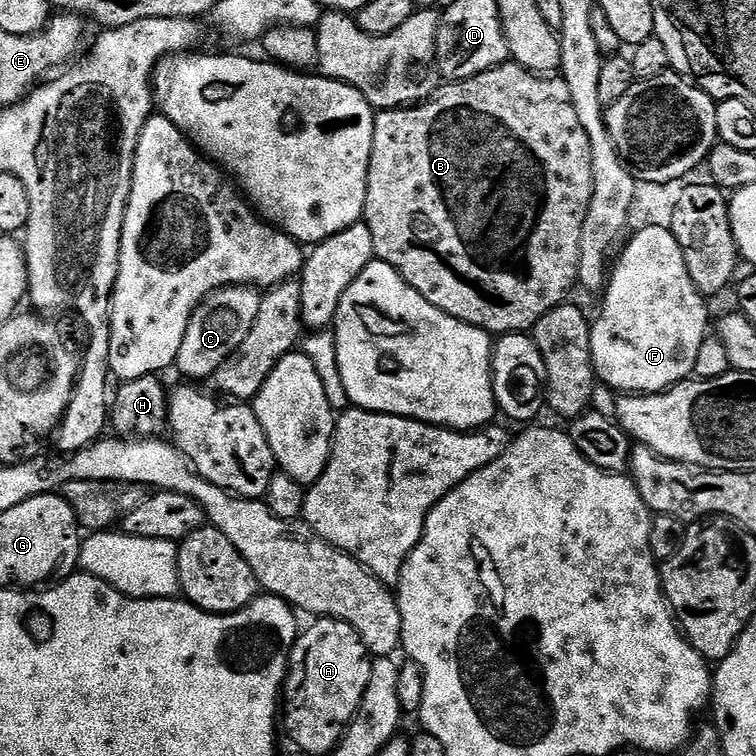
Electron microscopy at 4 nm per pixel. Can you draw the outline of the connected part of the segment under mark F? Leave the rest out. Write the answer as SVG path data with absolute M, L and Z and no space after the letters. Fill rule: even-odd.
M650 226L649 229L633 231L631 233L632 241L628 245L623 245L624 253L615 261L611 269L606 291L603 293L604 305L600 308L600 317L594 320L592 324L592 361L596 367L596 374L601 385L609 384L620 394L651 394L654 392L665 392L667 388L673 388L675 384L689 379L694 373L694 362L698 358L698 349L702 347L704 337L709 335L710 324L708 328L708 308L706 298L694 286L690 278L690 270L686 270L686 258L682 254L682 246L678 246L678 238L674 238L671 228L662 226Z

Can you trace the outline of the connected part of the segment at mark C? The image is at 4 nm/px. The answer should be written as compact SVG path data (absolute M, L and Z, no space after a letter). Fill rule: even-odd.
M251 286L235 288L217 288L211 292L194 310L190 318L190 326L186 326L186 334L182 338L182 346L178 350L175 371L180 371L184 378L192 382L207 381L242 346L242 338L250 334L250 326L254 326L254 318L258 318L258 306L261 293Z

